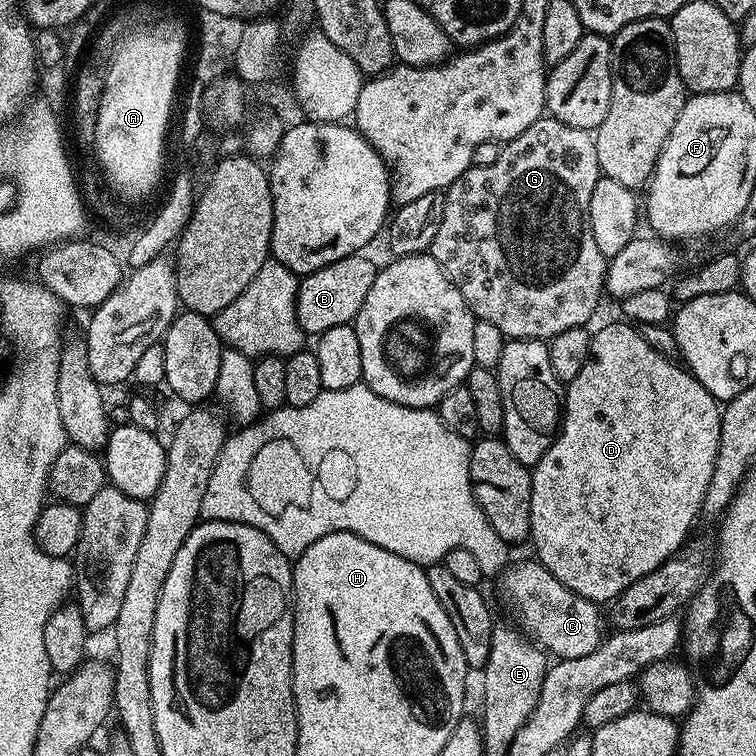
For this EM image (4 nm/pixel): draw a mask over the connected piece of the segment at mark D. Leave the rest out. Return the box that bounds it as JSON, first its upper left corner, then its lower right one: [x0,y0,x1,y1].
[530,323,721,602]

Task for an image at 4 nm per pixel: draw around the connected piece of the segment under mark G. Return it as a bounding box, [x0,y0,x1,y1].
[430,118,608,342]

